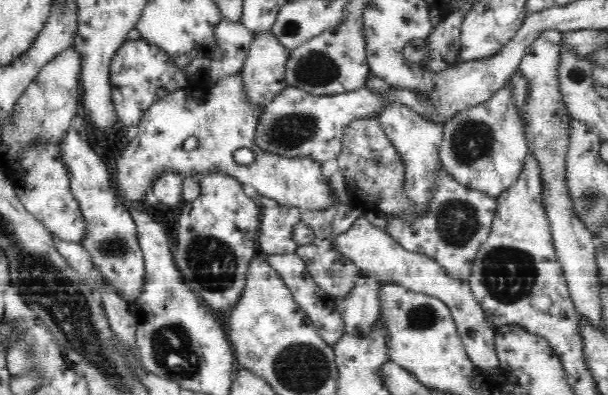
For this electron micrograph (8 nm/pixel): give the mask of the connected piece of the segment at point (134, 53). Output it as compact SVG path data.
M141 39L127 40L114 55L110 64L110 84L113 86L114 110L118 114L119 123L126 127L136 127L152 104L161 101L175 90L190 86L190 79L164 50Z

